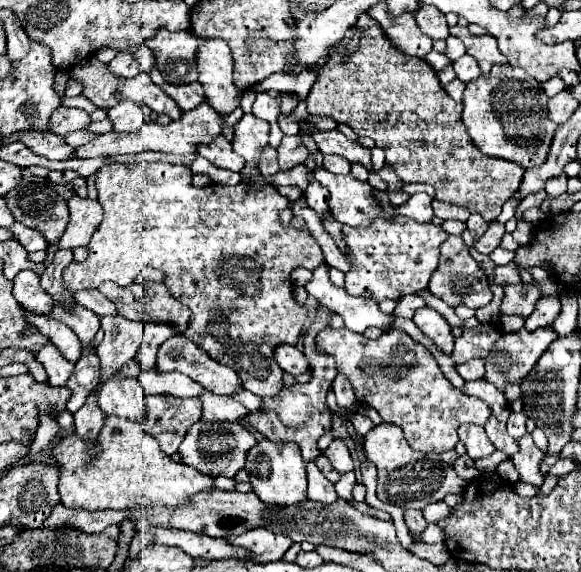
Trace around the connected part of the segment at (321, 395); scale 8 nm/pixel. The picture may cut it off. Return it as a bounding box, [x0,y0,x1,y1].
[241,305,337,463]

